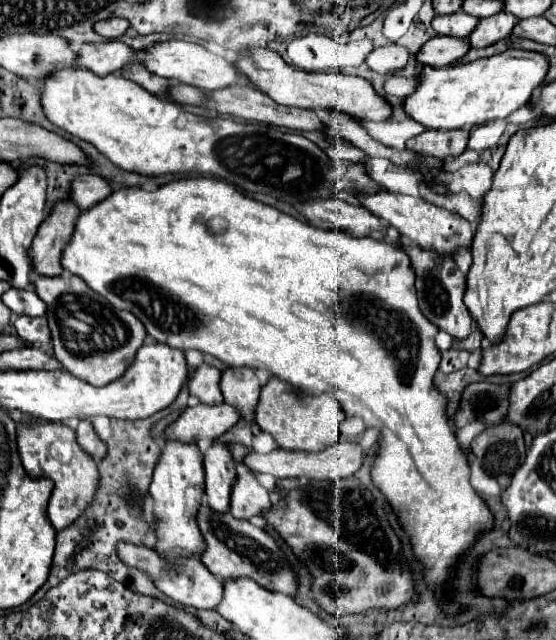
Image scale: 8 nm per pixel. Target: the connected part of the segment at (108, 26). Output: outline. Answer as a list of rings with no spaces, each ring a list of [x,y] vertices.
[[[109,18],[109,20],[101,20],[95,24],[95,32],[107,40],[121,38],[127,28],[129,28],[129,22],[123,18]]]

